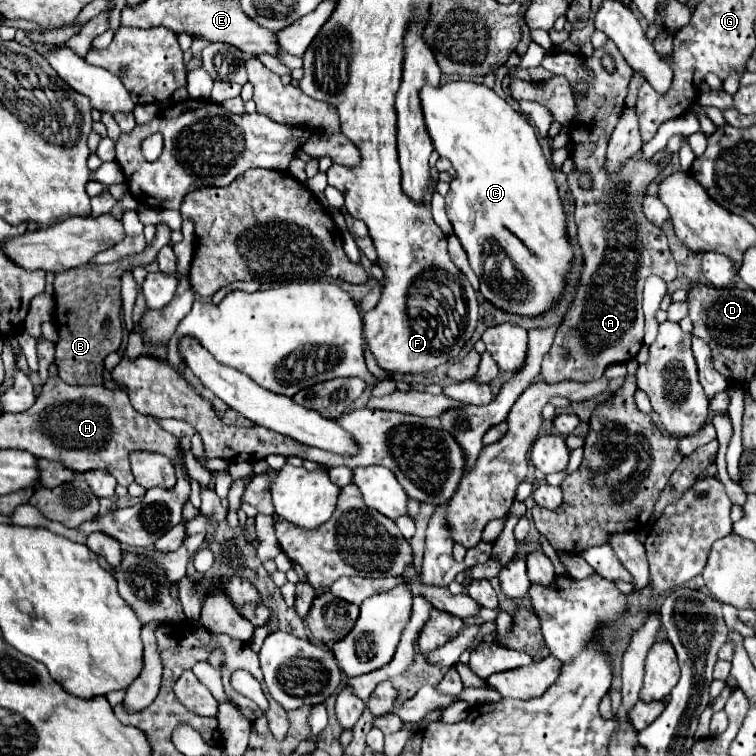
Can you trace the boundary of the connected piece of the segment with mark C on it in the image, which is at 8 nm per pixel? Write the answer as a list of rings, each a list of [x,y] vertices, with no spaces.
[[[448,82],[438,88],[426,86],[420,90],[420,100],[434,148],[454,166],[455,175],[450,182],[450,192],[446,194],[446,214],[454,234],[468,254],[472,270],[482,282],[482,296],[510,314],[526,318],[546,314],[564,294],[574,252],[568,242],[566,212],[558,196],[554,172],[542,154],[534,128],[494,90],[474,82]]]

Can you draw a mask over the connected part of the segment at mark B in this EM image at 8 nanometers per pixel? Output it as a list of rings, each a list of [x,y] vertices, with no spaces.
[[[160,224],[154,240],[136,256],[120,260],[120,264],[102,264],[100,274],[56,274],[54,280],[54,298],[56,298],[56,316],[54,324],[58,328],[60,340],[56,344],[56,366],[58,376],[68,384],[102,384],[104,358],[110,352],[116,352],[122,342],[122,274],[134,270],[136,266],[146,266],[156,260],[156,254],[162,246],[170,242],[168,226]]]

